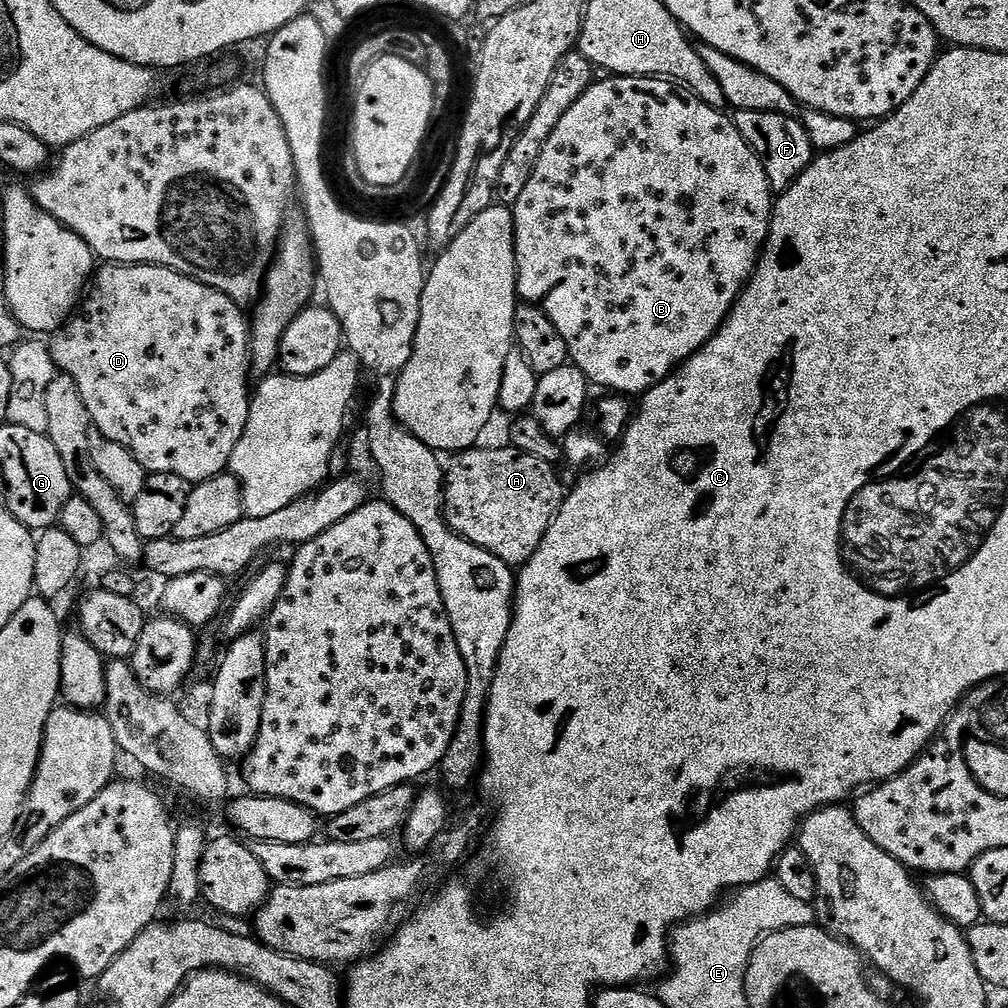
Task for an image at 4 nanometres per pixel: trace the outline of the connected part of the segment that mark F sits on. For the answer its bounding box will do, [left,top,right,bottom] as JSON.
[734,110,814,193]

